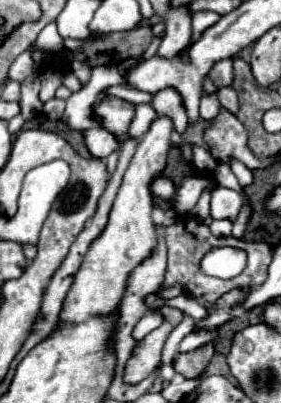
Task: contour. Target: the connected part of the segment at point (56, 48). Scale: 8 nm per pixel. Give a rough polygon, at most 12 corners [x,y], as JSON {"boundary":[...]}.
{"boundary":[[54,22],[36,38],[38,48],[50,54],[62,50],[62,36]]}

